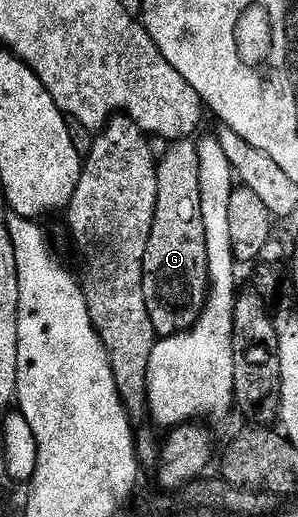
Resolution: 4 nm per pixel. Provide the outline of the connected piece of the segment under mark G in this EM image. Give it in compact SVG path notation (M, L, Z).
M183 139L167 144L165 148L166 154L156 161L158 194L142 256L142 290L155 334L173 335L195 320L193 305L197 306L207 292L208 274L206 236L200 215L197 146L193 140Z

